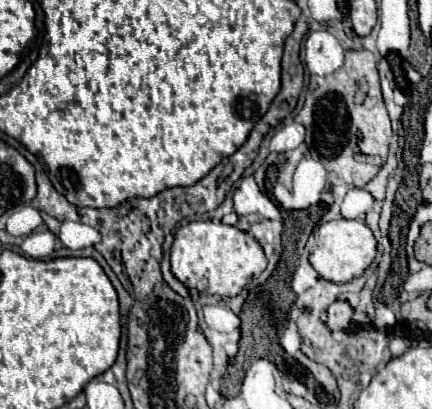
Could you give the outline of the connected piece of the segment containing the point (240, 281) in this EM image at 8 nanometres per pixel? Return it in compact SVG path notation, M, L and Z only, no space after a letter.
M195 220L181 226L175 232L175 242L171 248L171 272L187 288L195 288L205 294L237 296L249 278L259 276L267 268L267 258L261 244L247 232L227 226L219 220Z

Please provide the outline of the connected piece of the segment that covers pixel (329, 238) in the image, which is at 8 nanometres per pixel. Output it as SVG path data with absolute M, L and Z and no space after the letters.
M345 218L331 220L317 226L307 242L311 266L321 278L333 284L345 284L345 282L351 282L353 278L363 276L363 272L369 268L369 264L375 258L375 248L377 248L377 242L369 226L359 220L345 220Z

